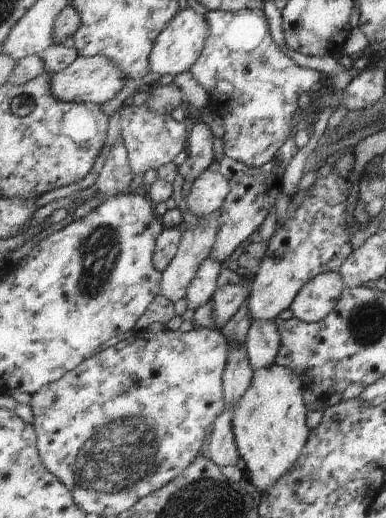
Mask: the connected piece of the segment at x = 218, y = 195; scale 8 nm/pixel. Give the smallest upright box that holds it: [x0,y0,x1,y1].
[186,170,229,217]

